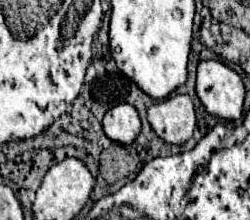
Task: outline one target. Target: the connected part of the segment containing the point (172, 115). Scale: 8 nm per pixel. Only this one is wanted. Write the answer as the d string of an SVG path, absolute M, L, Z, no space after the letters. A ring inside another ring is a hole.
M171 95L149 107L147 119L153 131L171 145L183 145L195 131L195 107L189 95Z

